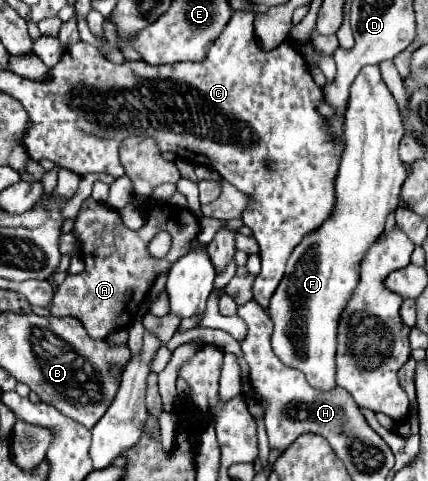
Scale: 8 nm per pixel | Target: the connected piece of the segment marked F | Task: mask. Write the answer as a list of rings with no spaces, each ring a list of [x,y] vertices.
[[[367,66],[359,72],[355,82],[351,84],[351,96],[347,102],[345,122],[343,122],[343,136],[345,136],[345,154],[341,160],[339,176],[337,176],[337,206],[327,224],[313,234],[309,234],[291,254],[287,262],[287,272],[275,290],[271,304],[269,304],[269,316],[275,324],[273,332],[273,352],[277,358],[291,368],[297,368],[305,374],[307,382],[321,392],[333,390],[335,384],[335,346],[337,346],[337,324],[343,308],[347,306],[347,300],[351,298],[355,284],[359,282],[359,264],[363,260],[363,254],[371,242],[377,240],[377,236],[385,228],[387,214],[399,206],[399,192],[403,186],[405,164],[399,160],[397,148],[399,140],[403,138],[403,124],[399,116],[399,108],[395,98],[391,96],[389,88],[385,86],[379,66]]]

